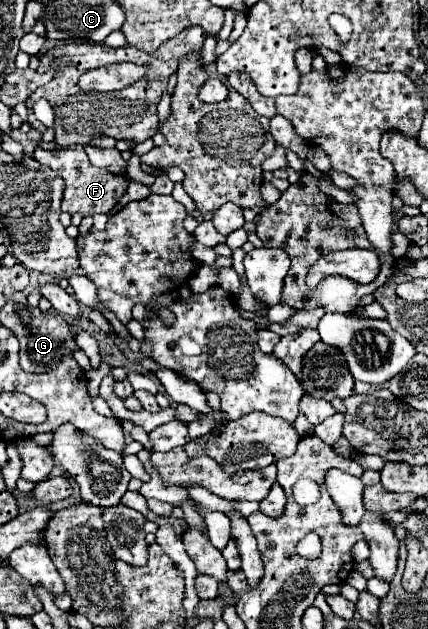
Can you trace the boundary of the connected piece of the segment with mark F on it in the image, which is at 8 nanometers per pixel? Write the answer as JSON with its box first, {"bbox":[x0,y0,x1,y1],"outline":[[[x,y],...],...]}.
{"bbox":[32,148,128,216],"outline":[[[36,148],[32,156],[40,164],[52,168],[52,170],[64,178],[66,188],[64,188],[64,198],[62,198],[62,212],[68,212],[68,214],[82,214],[82,216],[92,216],[96,212],[104,212],[106,214],[106,212],[112,210],[112,206],[120,200],[120,196],[128,188],[126,178],[92,166],[84,150],[66,148],[50,152],[50,150]]]}

